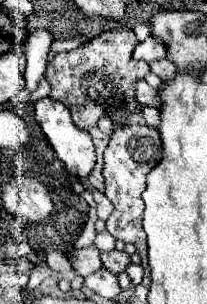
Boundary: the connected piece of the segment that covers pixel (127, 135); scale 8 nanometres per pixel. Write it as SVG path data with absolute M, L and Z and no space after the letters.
M122 126L116 128L110 136L110 144L104 152L104 168L102 174L106 178L106 198L114 204L114 212L108 218L108 232L122 240L124 244L134 244L136 252L142 258L144 266L144 280L142 284L150 286L150 268L146 260L146 234L142 227L143 211L145 208L141 198L146 188L146 176L148 172L162 160L162 140L156 128L148 126Z

